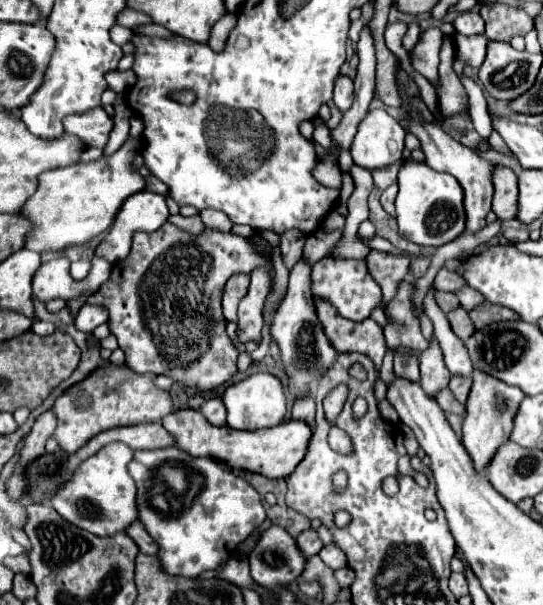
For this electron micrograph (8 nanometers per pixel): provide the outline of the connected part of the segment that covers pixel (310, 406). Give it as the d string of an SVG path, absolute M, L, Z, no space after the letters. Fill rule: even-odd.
M313 396L303 398L303 400L295 400L291 418L305 420L311 426L311 430L315 432L315 400L313 400Z

